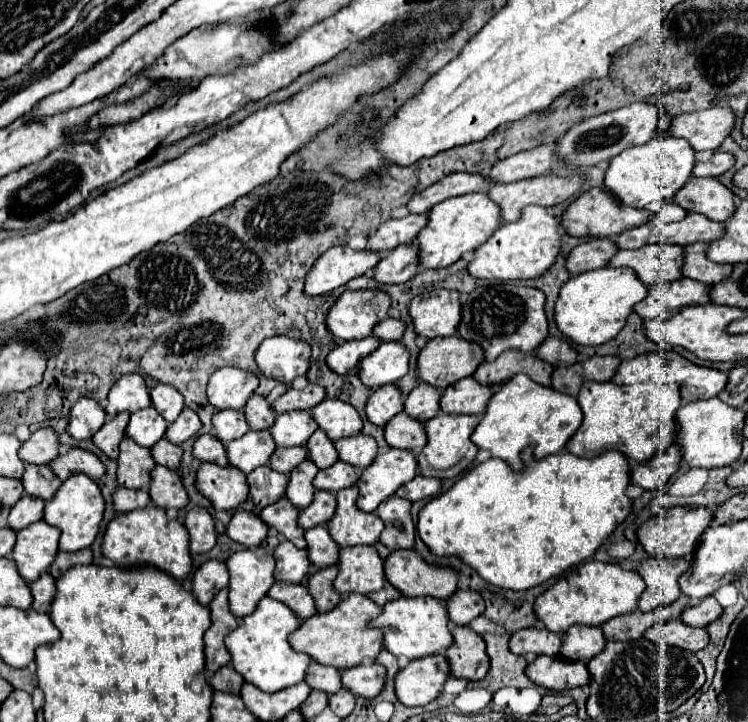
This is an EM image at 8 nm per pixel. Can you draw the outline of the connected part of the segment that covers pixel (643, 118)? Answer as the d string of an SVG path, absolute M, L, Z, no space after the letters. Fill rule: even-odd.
M644 101L632 103L622 109L604 113L600 117L590 117L590 119L584 119L582 123L576 123L562 139L558 139L558 145L560 145L558 153L566 163L596 165L606 159L616 157L618 153L622 153L628 147L648 143L658 133L662 133L662 135L668 133L670 121L672 121L672 117L664 109L658 109L656 105L650 105Z

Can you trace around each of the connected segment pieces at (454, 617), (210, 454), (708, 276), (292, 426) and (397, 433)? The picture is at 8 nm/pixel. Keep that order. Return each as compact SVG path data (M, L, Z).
M466 589L466 591L456 591L448 601L448 615L450 621L456 625L468 625L472 619L484 613L486 603L482 601L482 595L478 591Z
M200 435L196 439L194 457L200 459L200 461L210 461L210 463L222 465L222 467L228 465L224 443L218 441L218 437L214 437L214 435Z
M692 243L684 247L686 259L684 259L684 277L708 283L708 285L716 285L718 281L724 281L726 277L730 277L730 269L732 265L718 265L714 261L710 261L706 257L706 245L708 243Z
M290 411L278 415L270 431L278 447L296 447L306 445L316 429L318 423L310 417L310 411Z
M402 411L388 421L384 437L390 447L412 449L414 453L420 453L426 445L426 427L422 421L414 421Z

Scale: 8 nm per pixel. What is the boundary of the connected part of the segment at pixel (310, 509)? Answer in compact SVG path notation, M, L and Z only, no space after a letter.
M316 491L316 497L314 497L312 505L308 505L308 507L300 513L298 523L300 523L302 529L310 529L310 527L322 525L322 523L330 521L330 517L334 517L334 509L336 509L334 495L332 495L332 493Z

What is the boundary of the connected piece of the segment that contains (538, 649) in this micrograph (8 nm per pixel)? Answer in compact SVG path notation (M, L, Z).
M520 629L510 639L510 651L516 655L558 655L562 647L562 639L558 633L550 633L548 629Z

